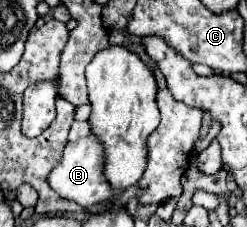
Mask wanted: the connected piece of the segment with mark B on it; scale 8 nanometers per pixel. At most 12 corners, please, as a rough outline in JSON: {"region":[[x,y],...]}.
{"region":[[94,134],[70,142],[48,176],[84,208],[114,198]]}

